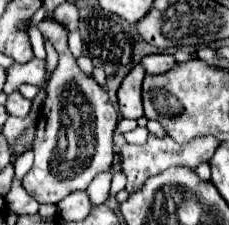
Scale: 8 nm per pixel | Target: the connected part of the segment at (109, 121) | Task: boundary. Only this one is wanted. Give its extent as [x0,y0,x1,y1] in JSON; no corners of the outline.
[25,20,117,204]

